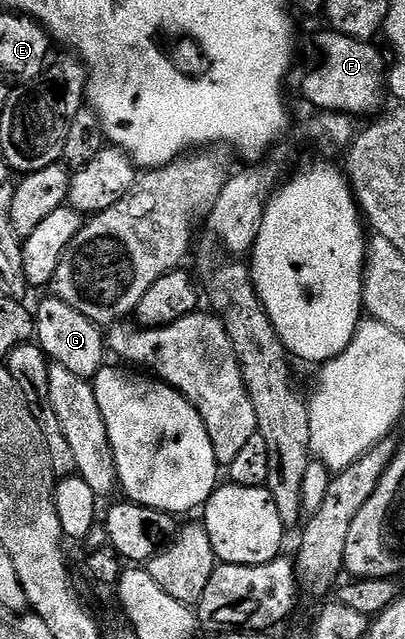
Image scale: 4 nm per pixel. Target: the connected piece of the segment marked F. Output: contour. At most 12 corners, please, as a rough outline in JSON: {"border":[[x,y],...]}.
{"border":[[323,30],[308,43],[305,101],[375,116],[386,63],[375,42]]}

